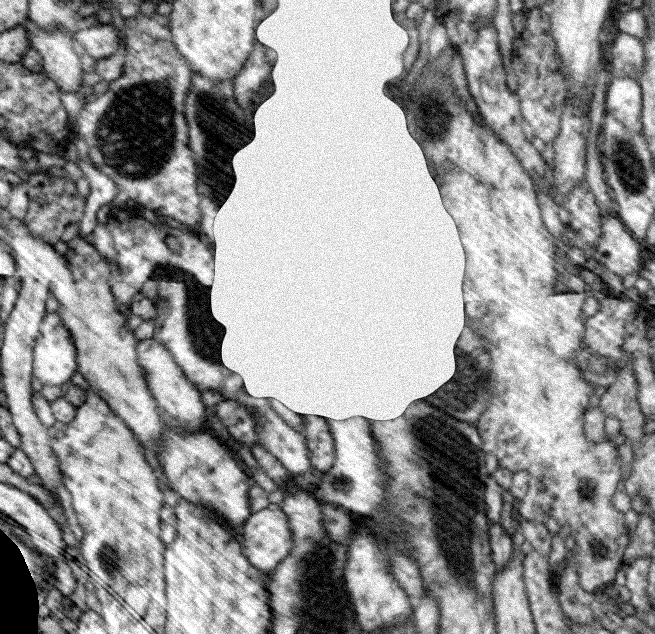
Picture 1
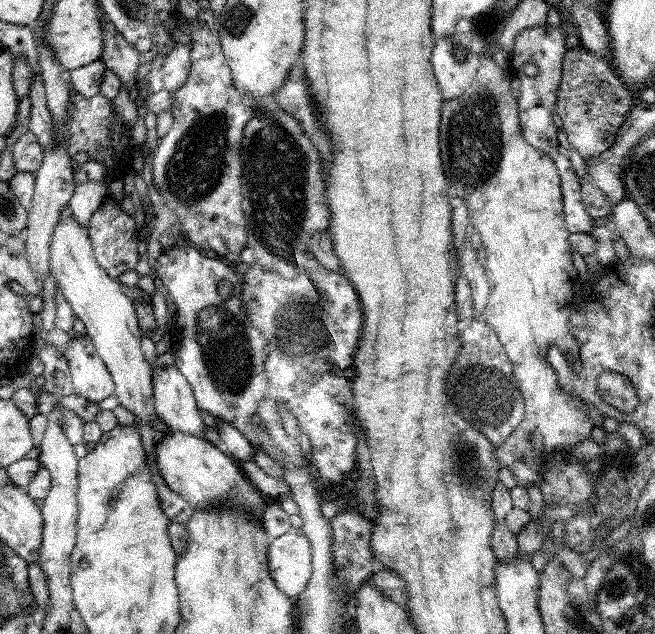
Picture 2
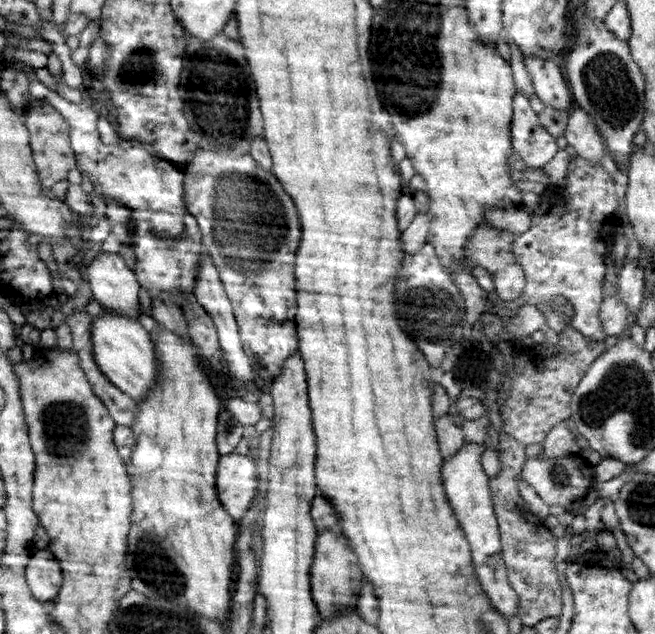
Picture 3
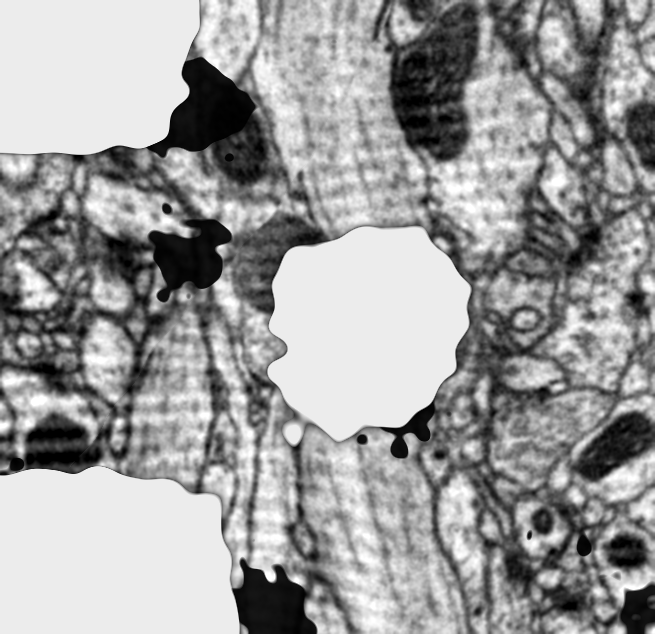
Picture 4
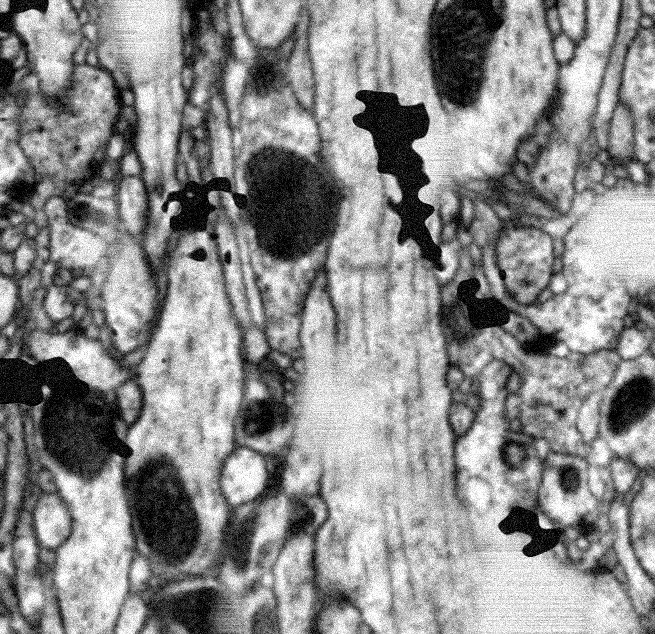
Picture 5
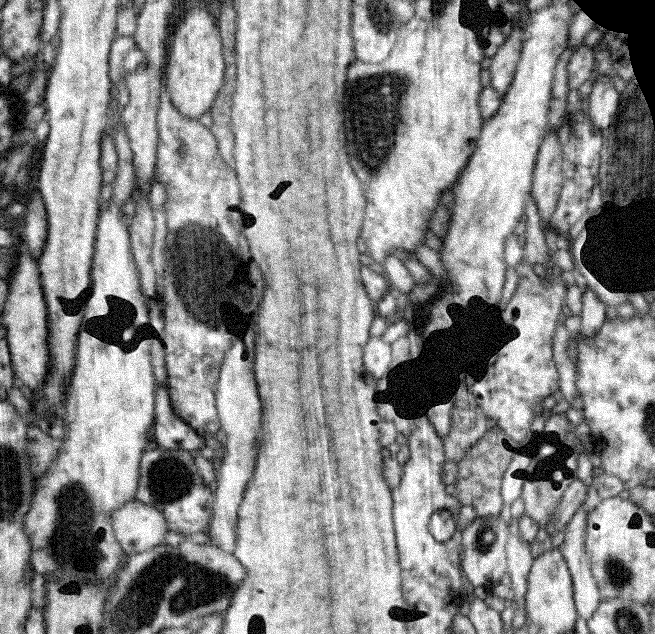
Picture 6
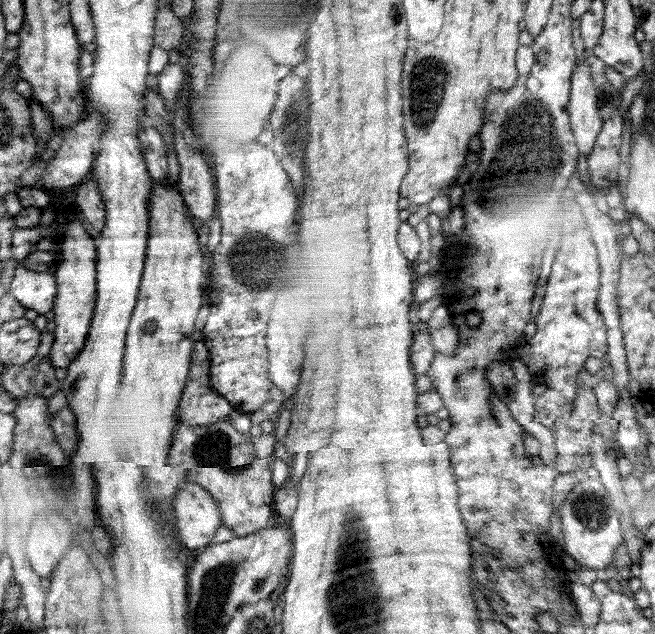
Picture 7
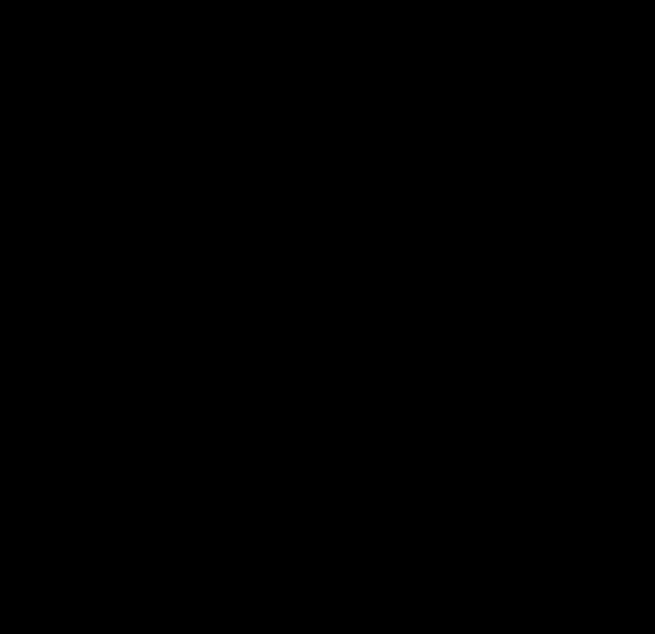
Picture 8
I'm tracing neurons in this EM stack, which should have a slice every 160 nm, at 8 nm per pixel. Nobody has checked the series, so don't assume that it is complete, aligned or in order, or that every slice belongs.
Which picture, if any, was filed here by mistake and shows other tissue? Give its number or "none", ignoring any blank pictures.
none

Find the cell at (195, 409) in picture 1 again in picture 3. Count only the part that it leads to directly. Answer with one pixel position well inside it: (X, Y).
(113, 286)

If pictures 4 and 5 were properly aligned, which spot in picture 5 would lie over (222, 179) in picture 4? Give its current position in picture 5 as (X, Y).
(245, 108)

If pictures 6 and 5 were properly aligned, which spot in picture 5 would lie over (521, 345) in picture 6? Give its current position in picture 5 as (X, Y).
(590, 267)

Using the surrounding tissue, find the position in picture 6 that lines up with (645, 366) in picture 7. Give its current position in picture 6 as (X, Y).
(599, 407)

